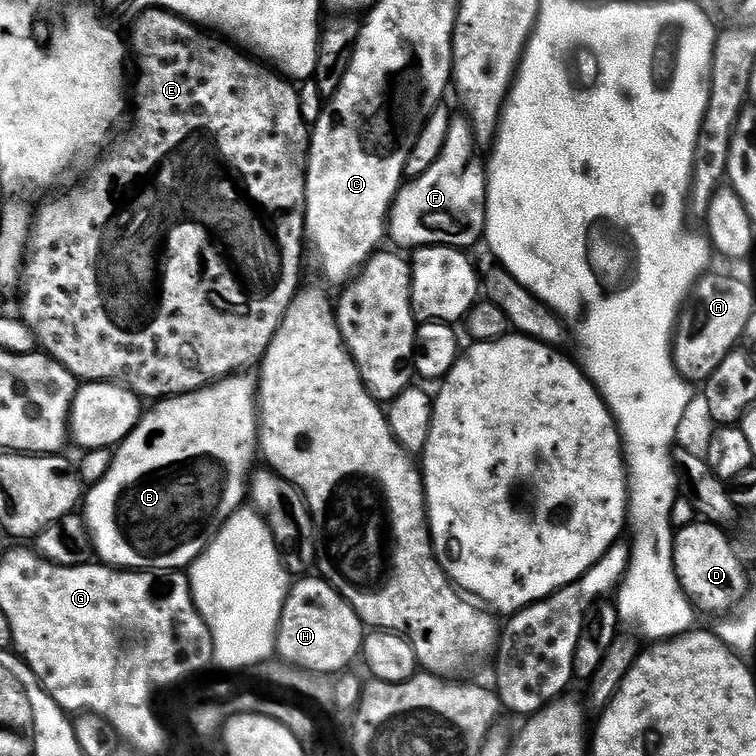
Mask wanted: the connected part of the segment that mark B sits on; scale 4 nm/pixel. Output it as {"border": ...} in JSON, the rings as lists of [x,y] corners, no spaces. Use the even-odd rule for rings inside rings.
{"border":[[[231,374],[222,380],[213,380],[211,384],[205,385],[204,388],[198,388],[193,392],[187,392],[186,394],[182,394],[181,396],[169,396],[167,400],[162,400],[151,405],[152,408],[143,413],[139,422],[134,426],[134,430],[130,435],[128,435],[123,442],[119,444],[119,446],[113,451],[112,461],[110,462],[110,468],[106,470],[106,474],[103,478],[100,479],[97,484],[91,485],[87,489],[86,495],[82,500],[82,515],[85,520],[88,521],[88,529],[92,531],[92,546],[95,552],[95,555],[99,557],[103,563],[109,566],[115,566],[120,570],[151,570],[153,572],[174,572],[177,570],[187,569],[191,564],[196,561],[196,559],[203,554],[204,549],[208,547],[209,544],[212,543],[212,539],[215,538],[217,532],[220,531],[220,527],[226,523],[227,520],[231,518],[231,516],[240,511],[242,505],[245,503],[246,497],[250,492],[250,477],[253,475],[254,467],[252,468],[252,463],[255,462],[256,456],[258,460],[258,441],[260,439],[260,421],[258,419],[258,380],[255,375],[246,376],[250,374]],[[108,532],[116,532],[116,536],[128,536],[128,544],[136,544],[136,552],[144,552],[144,556],[148,556],[148,560],[136,560],[136,552],[132,552],[132,548],[128,548],[128,544],[120,544],[120,540],[116,540],[116,536],[112,536],[112,552],[108,552]]]}

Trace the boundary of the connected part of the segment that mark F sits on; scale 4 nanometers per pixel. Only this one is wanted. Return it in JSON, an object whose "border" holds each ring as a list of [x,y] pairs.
{"border":[[[453,115],[442,154],[438,154],[434,166],[401,183],[392,201],[386,232],[390,240],[392,236],[397,249],[415,250],[430,244],[445,244],[447,248],[472,250],[479,240],[481,243],[488,217],[488,174],[485,161],[480,161],[476,151],[478,145],[472,137],[471,125],[463,115]]]}

